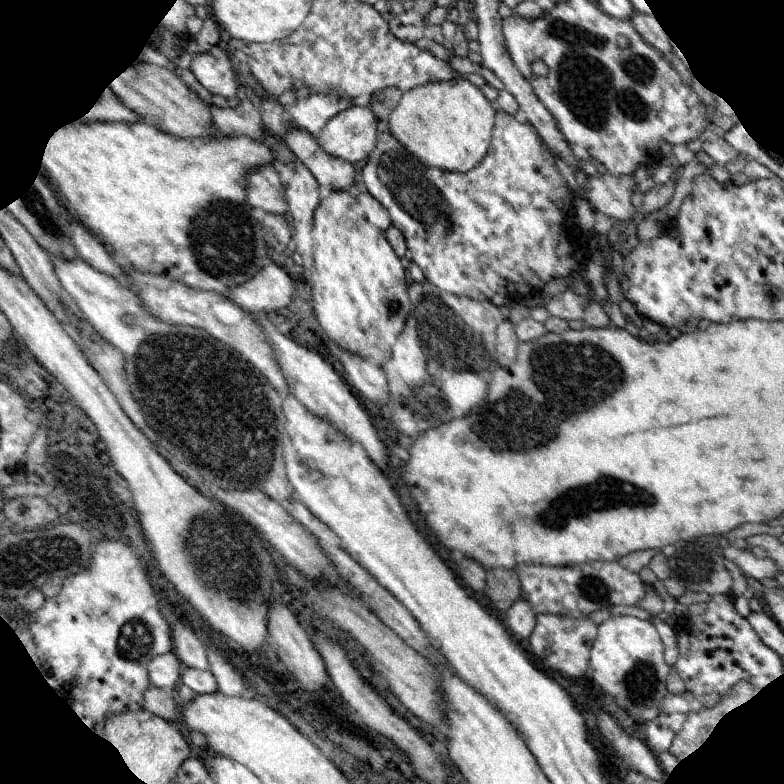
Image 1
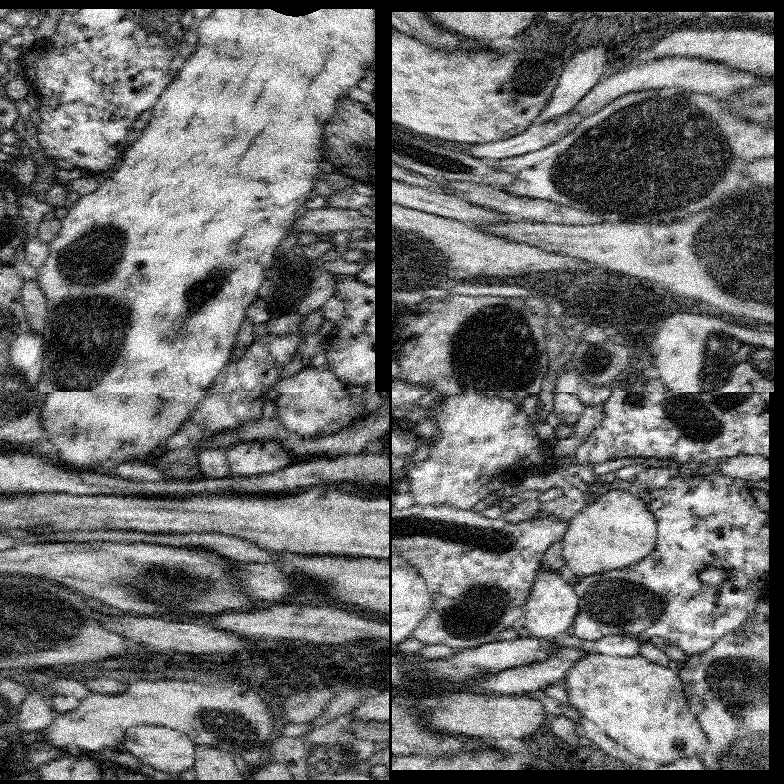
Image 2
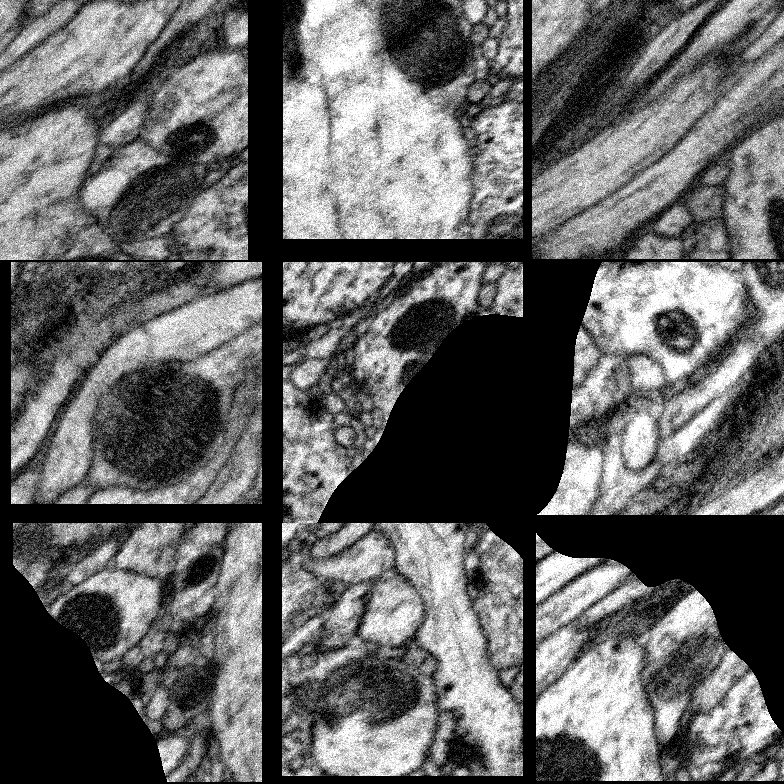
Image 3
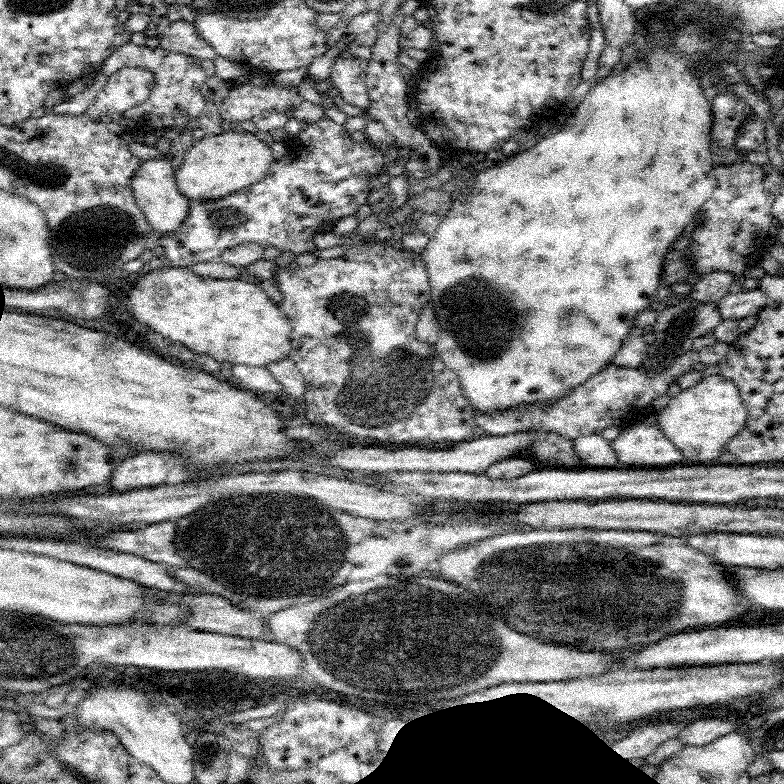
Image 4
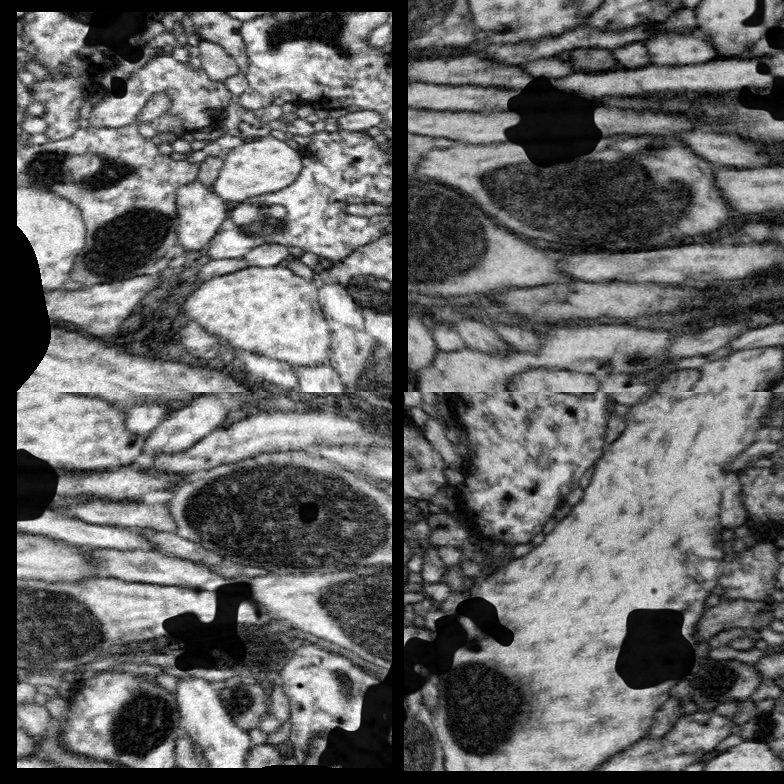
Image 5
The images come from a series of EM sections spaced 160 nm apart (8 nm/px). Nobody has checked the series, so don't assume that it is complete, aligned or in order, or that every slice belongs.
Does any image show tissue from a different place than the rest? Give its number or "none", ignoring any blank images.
none

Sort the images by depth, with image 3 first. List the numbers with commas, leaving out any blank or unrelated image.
3, 1, 2, 5, 4

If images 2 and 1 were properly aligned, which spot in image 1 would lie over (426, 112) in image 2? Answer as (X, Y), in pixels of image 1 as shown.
(95, 197)

